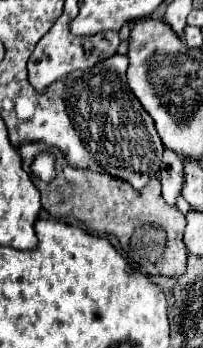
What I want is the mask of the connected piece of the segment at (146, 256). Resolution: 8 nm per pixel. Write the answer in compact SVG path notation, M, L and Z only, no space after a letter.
M55 157L55 167L61 175L55 175L51 183L35 183L41 191L41 205L49 217L57 221L73 219L75 223L83 223L89 233L117 237L121 249L141 265L141 273L145 275L181 277L185 273L187 251L183 245L183 229L187 221L177 207L169 207L163 201L159 179L135 191L129 183L105 173L73 169L63 157Z

